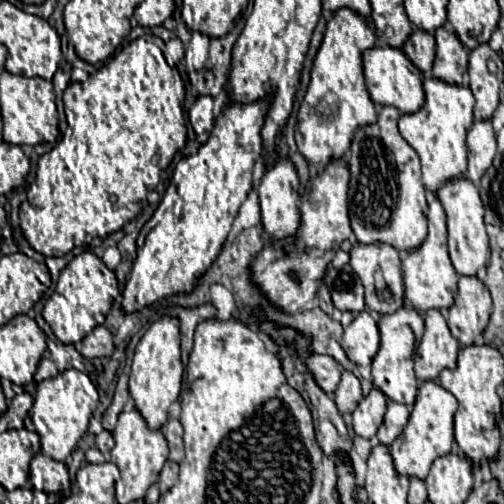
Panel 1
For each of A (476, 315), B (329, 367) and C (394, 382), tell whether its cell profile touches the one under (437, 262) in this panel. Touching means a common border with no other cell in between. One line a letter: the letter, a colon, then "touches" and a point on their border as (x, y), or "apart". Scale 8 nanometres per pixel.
A: touches (455, 292)
B: apart
C: touches (414, 307)

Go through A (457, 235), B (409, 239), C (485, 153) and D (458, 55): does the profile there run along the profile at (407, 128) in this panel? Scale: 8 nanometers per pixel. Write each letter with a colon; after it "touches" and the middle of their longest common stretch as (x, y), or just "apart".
A: touches (447, 180)
B: touches (413, 149)
C: touches (466, 146)
D: touches (448, 81)

